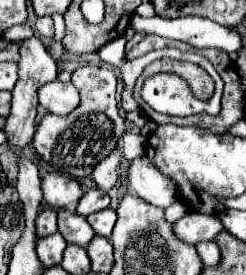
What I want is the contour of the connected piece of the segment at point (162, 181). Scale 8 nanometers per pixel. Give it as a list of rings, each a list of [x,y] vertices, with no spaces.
[[[145,153],[137,157],[129,167],[129,189],[141,199],[159,207],[169,207],[179,199],[175,185],[169,181],[169,177],[159,173],[159,169],[149,161]]]

